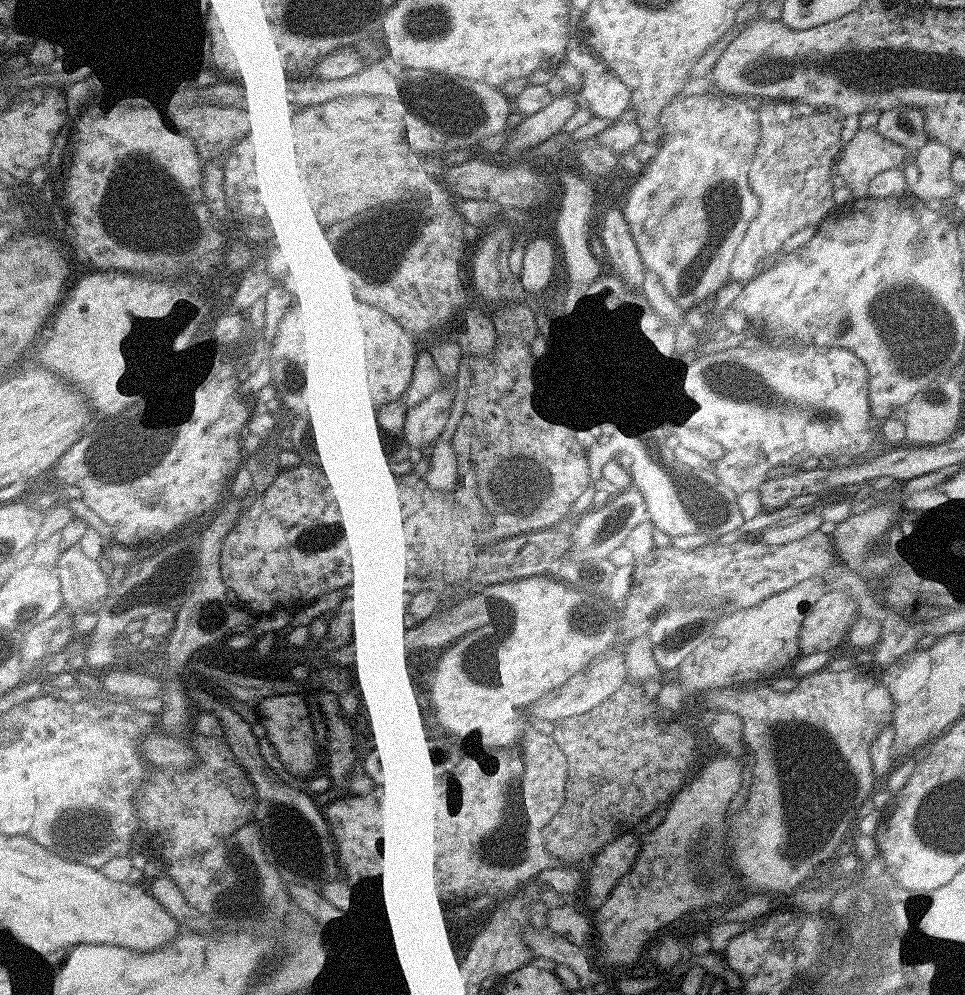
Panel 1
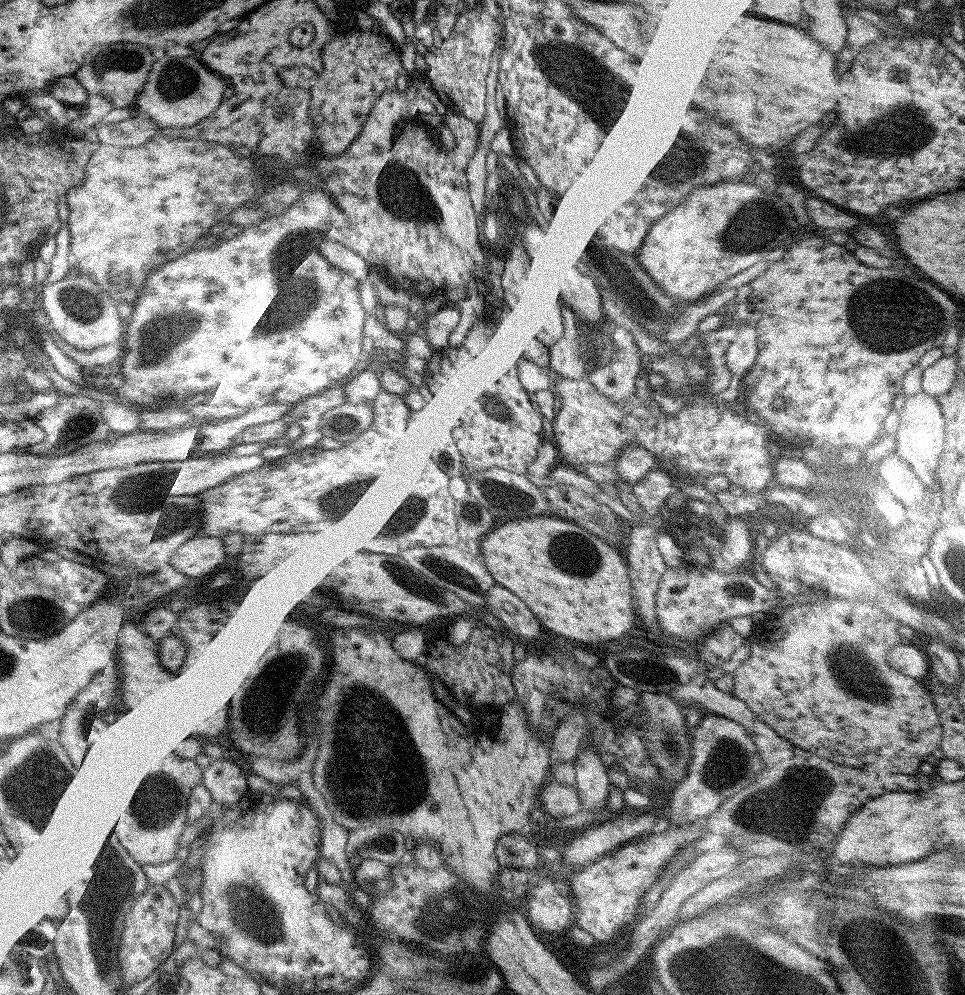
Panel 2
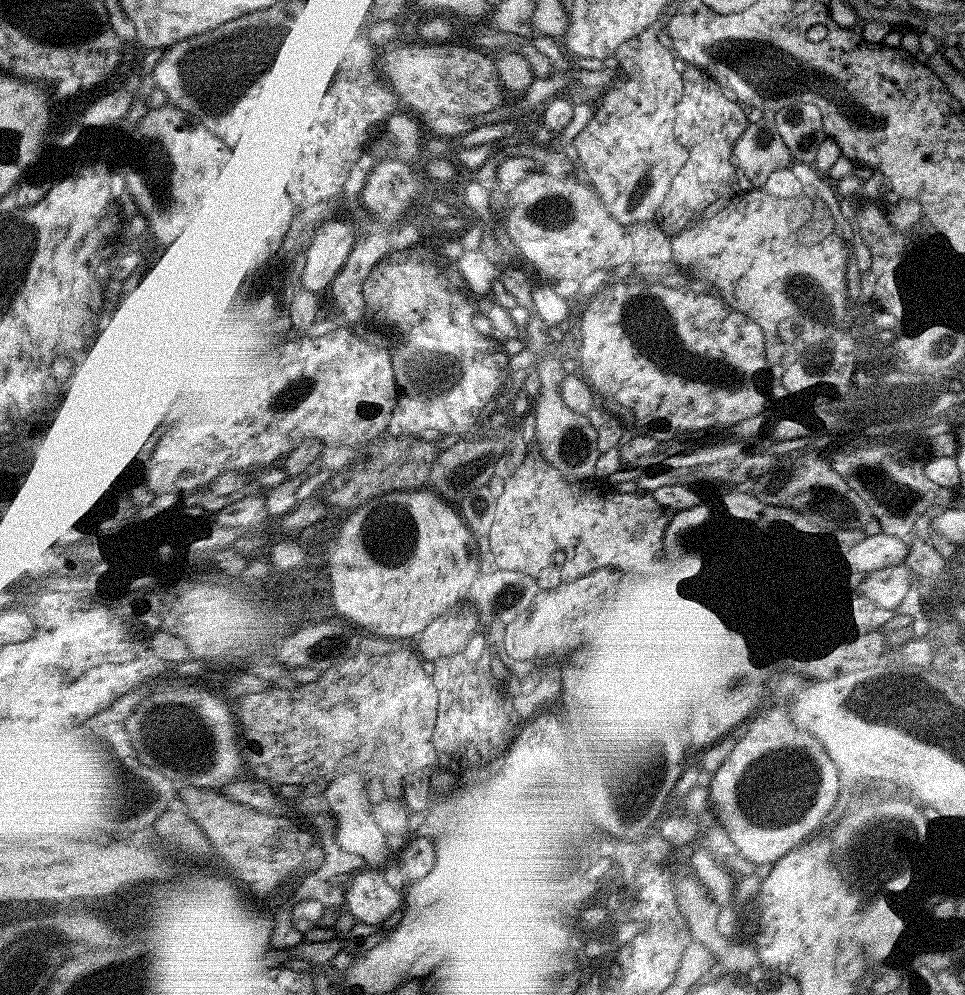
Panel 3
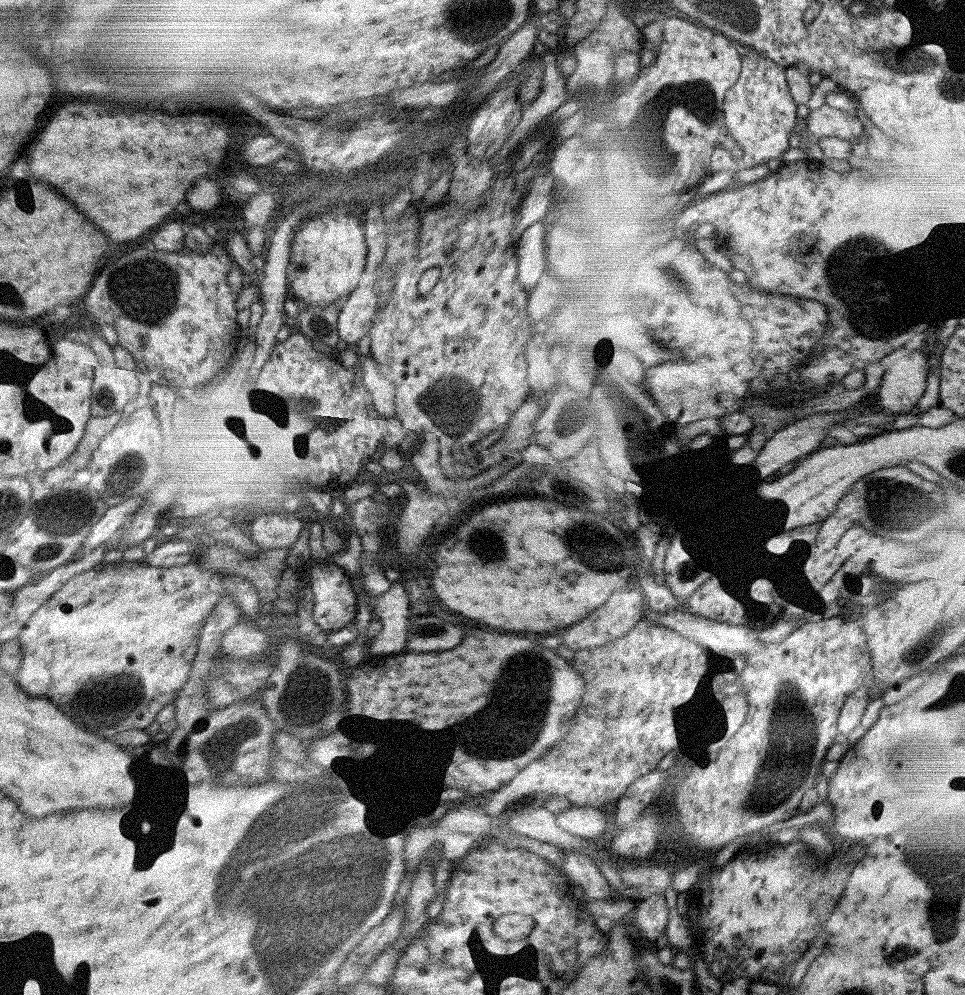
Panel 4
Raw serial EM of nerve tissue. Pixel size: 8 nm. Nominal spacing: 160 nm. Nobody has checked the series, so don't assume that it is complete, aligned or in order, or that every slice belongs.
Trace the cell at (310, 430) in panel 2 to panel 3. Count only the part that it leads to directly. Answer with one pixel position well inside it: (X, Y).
(611, 432)

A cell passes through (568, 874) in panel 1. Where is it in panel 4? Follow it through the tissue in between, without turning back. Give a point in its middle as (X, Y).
(586, 823)

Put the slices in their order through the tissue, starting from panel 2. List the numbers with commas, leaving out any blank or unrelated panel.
2, 3, 1, 4

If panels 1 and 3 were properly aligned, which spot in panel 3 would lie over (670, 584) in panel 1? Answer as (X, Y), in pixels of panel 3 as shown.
(527, 528)

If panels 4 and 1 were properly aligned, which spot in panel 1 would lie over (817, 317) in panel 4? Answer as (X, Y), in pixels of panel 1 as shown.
(849, 376)

